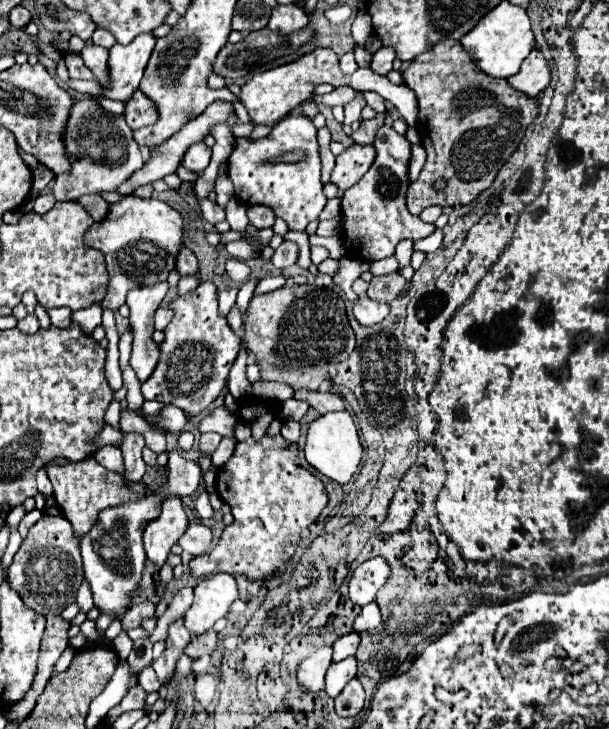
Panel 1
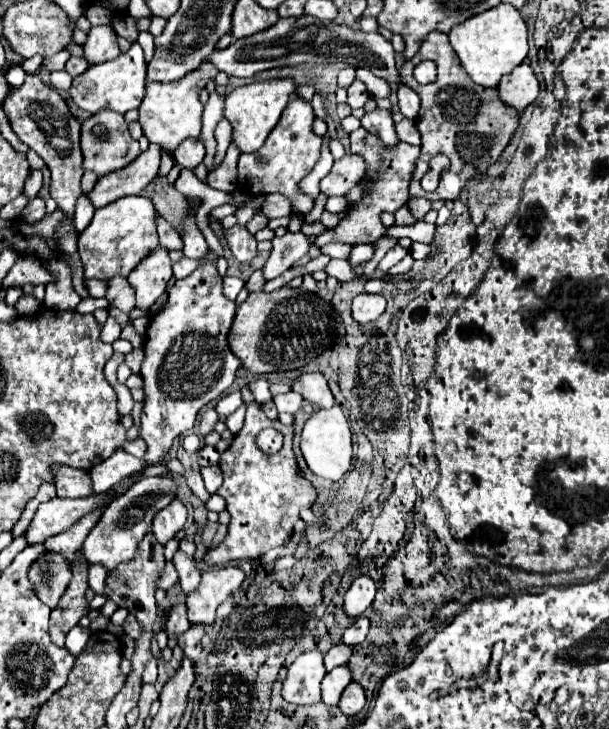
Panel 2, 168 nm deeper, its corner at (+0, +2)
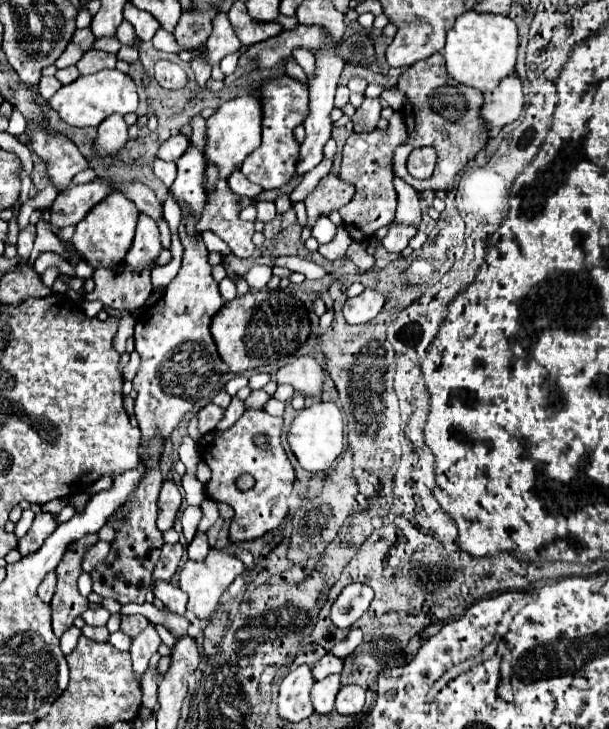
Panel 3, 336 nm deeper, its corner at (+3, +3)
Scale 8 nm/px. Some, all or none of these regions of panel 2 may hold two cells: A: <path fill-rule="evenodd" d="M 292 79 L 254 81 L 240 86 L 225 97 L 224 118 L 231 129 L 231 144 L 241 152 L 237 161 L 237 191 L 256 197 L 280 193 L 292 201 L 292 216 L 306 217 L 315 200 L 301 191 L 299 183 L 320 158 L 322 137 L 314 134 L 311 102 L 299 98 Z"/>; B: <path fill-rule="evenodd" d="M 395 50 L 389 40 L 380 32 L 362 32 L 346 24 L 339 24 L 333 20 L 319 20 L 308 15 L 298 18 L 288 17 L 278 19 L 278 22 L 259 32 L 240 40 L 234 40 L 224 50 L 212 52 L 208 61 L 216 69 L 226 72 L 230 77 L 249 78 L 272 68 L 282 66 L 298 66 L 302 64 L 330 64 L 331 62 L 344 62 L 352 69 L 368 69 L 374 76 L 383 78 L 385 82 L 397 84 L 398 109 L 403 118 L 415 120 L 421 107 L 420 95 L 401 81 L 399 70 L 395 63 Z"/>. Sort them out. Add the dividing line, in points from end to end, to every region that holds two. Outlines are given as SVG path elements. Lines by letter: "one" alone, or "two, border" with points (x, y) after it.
A: two, border (295, 95), (287, 102), (276, 124), (270, 130), (263, 143), (255, 151), (241, 154)
B: one

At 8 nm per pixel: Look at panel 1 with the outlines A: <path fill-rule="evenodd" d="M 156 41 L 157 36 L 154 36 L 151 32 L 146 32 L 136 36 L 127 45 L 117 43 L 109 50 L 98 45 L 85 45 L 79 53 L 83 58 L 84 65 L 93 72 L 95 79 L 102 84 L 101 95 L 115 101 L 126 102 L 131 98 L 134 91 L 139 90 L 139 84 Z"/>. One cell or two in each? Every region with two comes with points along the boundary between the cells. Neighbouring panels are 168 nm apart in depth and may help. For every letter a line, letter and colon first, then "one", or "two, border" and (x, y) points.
A: two, border (109, 50), (107, 59), (108, 79), (102, 85)

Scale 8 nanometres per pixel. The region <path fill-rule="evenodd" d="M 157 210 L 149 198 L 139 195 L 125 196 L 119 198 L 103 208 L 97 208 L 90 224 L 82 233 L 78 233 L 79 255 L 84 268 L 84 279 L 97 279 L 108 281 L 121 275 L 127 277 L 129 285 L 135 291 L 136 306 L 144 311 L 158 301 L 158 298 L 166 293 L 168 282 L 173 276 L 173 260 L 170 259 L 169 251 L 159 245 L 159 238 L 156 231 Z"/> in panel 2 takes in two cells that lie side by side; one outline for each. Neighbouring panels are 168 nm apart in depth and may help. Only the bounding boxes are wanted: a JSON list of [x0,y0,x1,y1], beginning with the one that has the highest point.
[[78,195,159,281],[127,245,173,311]]

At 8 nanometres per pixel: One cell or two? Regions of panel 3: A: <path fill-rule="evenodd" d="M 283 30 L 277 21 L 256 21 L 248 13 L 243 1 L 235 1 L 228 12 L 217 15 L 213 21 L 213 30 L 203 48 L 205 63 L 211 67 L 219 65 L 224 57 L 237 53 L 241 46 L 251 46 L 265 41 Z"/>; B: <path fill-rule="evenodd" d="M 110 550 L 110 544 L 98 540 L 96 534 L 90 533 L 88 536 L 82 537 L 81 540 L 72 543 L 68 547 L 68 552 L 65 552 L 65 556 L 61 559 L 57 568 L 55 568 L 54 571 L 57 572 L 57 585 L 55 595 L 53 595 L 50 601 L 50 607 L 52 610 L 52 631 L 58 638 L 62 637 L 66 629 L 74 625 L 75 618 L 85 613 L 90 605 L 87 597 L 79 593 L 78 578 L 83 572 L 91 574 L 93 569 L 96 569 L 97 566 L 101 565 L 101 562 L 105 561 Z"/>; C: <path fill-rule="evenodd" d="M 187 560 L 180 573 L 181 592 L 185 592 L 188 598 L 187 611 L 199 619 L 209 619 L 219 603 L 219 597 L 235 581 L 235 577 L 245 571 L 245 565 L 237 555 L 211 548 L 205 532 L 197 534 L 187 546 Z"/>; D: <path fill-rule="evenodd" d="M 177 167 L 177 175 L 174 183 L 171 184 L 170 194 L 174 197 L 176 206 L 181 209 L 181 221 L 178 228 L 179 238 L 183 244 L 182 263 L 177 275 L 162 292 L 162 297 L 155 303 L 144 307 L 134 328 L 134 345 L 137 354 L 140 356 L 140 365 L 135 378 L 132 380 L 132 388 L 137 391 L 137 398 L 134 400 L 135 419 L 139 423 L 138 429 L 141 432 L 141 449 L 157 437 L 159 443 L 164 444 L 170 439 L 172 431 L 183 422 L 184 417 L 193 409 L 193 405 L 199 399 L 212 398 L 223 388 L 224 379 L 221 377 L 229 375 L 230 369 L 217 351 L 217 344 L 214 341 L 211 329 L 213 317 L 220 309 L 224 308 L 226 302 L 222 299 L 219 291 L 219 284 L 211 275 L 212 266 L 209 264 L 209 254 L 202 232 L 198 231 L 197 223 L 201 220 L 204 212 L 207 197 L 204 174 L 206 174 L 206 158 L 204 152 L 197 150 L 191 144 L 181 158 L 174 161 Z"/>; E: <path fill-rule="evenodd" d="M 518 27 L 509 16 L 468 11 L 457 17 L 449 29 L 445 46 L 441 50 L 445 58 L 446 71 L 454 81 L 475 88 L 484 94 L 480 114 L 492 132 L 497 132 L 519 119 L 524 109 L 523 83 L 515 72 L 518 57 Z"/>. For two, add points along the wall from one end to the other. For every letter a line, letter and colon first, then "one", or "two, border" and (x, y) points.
A: two, border (226, 12), (231, 28), (242, 44)
B: two, border (98, 541), (82, 558), (81, 567), (84, 571)
C: two, border (212, 548), (202, 561), (188, 561)
D: one
E: two, border (514, 73), (508, 74), (492, 91), (487, 91), (484, 94)

